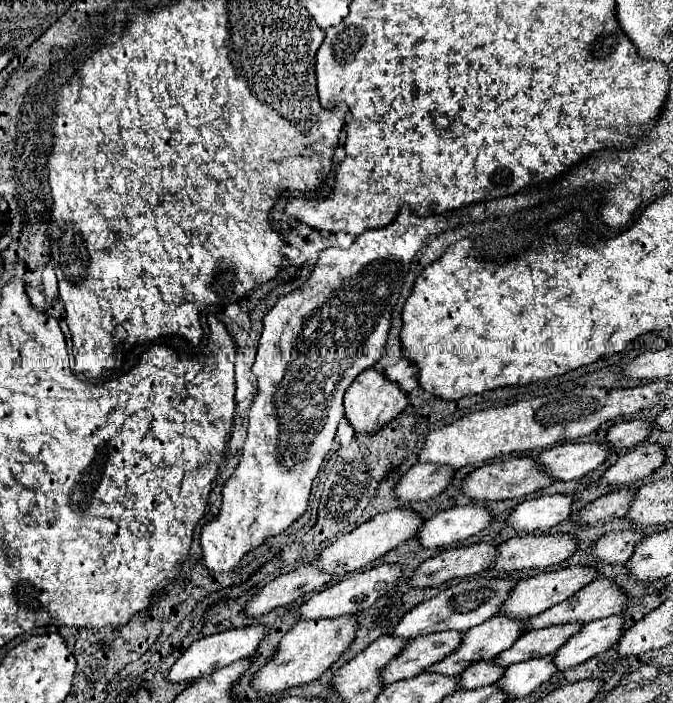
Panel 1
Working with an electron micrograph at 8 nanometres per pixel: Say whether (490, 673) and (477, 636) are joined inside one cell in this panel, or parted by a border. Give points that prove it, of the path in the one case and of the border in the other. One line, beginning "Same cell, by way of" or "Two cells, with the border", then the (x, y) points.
Two cells, with the border (460, 676), (466, 669), (468, 669), (470, 665), (476, 664), (476, 661), (490, 659), (495, 660)

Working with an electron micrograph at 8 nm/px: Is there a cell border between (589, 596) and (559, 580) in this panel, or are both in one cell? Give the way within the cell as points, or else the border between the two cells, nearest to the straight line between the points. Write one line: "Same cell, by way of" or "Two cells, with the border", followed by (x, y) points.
Two cells, with the border (540, 615), (546, 609), (551, 609), (554, 605), (567, 601), (574, 593), (583, 589), (586, 585), (592, 584), (592, 581), (597, 580), (599, 577)

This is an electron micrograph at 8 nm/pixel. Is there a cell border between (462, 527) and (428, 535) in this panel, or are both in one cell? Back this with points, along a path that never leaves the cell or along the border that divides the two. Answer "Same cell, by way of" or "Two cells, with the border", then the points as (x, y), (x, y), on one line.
Same cell, by way of (444, 533)

